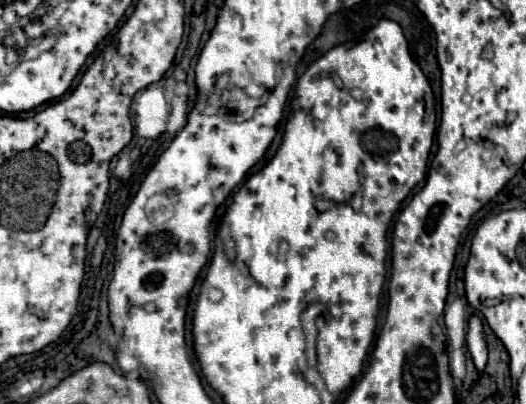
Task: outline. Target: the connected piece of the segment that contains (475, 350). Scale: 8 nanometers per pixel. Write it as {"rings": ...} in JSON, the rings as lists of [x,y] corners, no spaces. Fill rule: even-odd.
{"rings":[[[476,314],[470,316],[470,322],[468,322],[466,346],[468,346],[468,352],[472,356],[472,362],[474,362],[476,370],[482,372],[484,366],[486,366],[486,362],[488,362],[488,348],[486,348],[484,334],[482,334],[482,320]]]}

